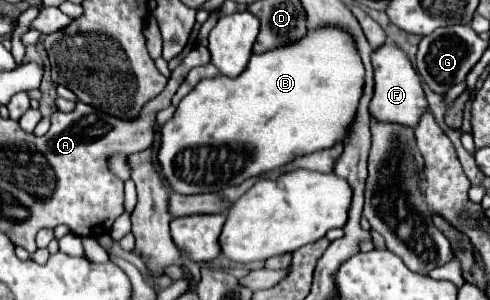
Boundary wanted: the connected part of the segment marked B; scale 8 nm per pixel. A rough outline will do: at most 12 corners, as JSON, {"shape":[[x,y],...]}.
{"shape":[[307,30],[201,80],[163,126],[179,194],[343,144],[355,40]]}

